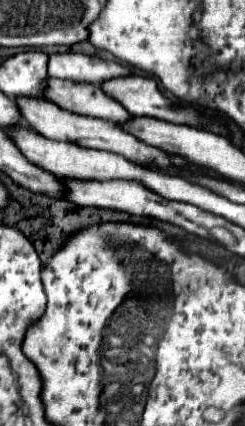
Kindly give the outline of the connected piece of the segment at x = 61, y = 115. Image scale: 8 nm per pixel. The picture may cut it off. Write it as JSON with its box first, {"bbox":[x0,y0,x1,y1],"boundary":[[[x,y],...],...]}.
{"bbox":[16,96,204,170],"boundary":[[[18,96],[16,98],[16,104],[18,104],[18,110],[24,118],[24,122],[28,126],[32,126],[38,134],[50,138],[50,140],[62,140],[62,142],[74,142],[78,146],[84,146],[84,148],[96,148],[96,150],[108,150],[108,152],[114,152],[114,154],[120,154],[120,156],[126,156],[130,162],[154,162],[158,164],[160,168],[166,168],[170,164],[174,166],[180,166],[180,168],[192,168],[192,170],[204,170],[200,166],[194,166],[190,164],[188,160],[182,160],[180,156],[172,156],[172,154],[166,154],[158,148],[152,148],[152,146],[146,146],[142,144],[140,140],[136,140],[134,136],[126,134],[124,130],[120,130],[114,122],[110,124],[108,120],[102,120],[102,118],[88,118],[88,116],[82,116],[82,114],[74,114],[70,110],[62,110],[58,104],[50,102],[50,100],[44,100],[44,98],[28,98],[28,96]]]}

